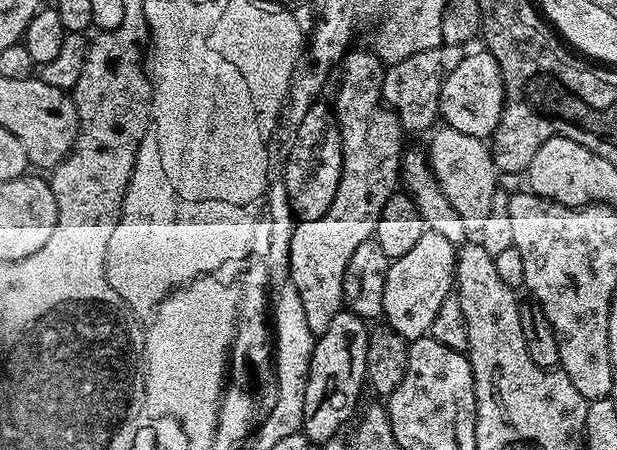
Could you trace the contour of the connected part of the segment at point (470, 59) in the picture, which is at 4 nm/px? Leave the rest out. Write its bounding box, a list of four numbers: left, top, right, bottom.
[439,51,505,139]

